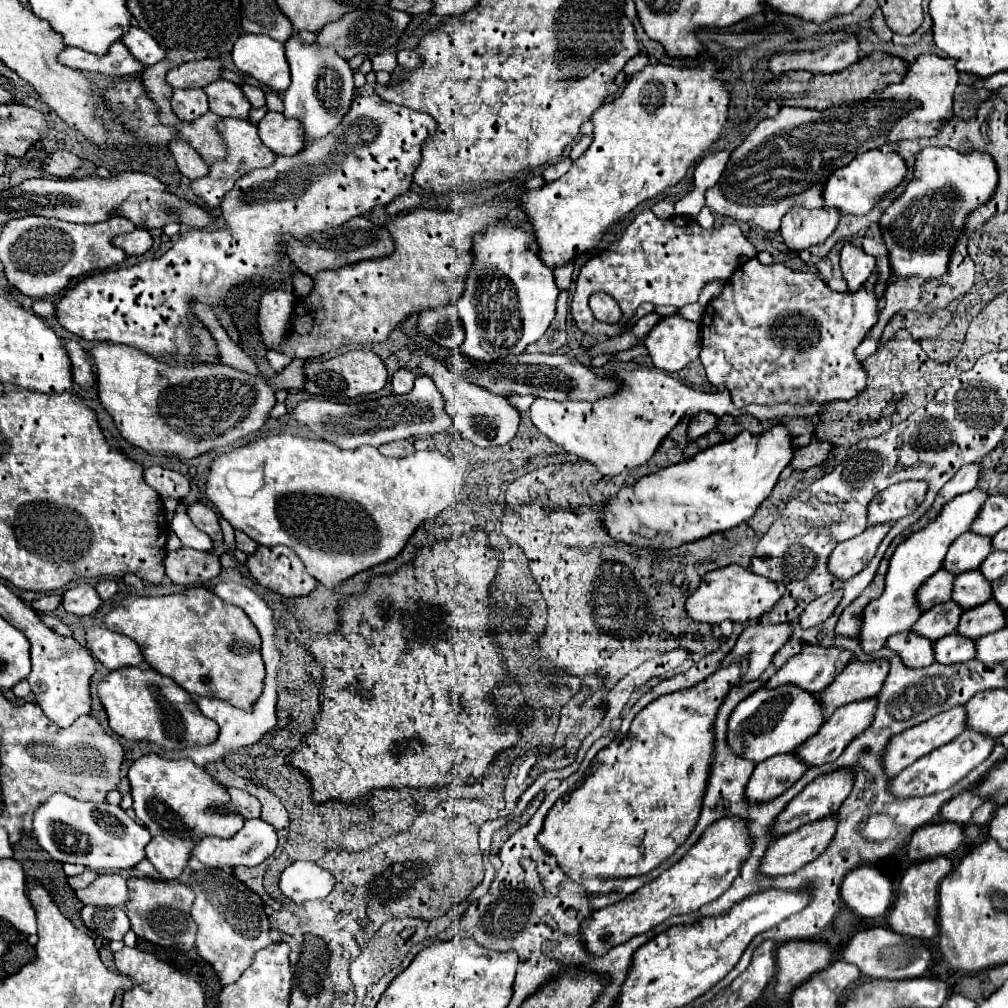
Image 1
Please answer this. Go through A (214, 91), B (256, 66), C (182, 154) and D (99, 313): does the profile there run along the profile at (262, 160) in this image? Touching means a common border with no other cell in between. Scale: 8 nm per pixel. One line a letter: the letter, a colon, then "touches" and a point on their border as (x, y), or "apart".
A: touches (234, 117)
B: apart
C: touches (204, 175)
D: touches (243, 175)

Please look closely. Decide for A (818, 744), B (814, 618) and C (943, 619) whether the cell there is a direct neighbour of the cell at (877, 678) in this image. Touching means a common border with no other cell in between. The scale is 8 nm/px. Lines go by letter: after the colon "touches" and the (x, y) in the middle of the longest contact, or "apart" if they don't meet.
A: touches (850, 703)
B: apart
C: apart

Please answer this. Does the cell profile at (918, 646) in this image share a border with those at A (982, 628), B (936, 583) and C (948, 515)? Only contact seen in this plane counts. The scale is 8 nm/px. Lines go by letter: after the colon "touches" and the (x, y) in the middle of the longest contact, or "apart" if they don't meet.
A: apart
B: apart
C: touches (894, 634)

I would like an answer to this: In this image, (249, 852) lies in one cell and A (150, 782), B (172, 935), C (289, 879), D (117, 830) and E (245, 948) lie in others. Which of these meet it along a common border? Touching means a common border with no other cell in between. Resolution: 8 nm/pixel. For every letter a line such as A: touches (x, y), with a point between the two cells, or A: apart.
A: touches (216, 836)
B: apart
C: apart
D: apart
E: touches (214, 868)

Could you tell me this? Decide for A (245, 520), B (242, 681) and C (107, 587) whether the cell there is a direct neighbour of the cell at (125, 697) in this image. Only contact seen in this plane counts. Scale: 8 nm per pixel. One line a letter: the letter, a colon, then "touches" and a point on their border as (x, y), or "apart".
A: apart
B: touches (173, 680)
C: apart

